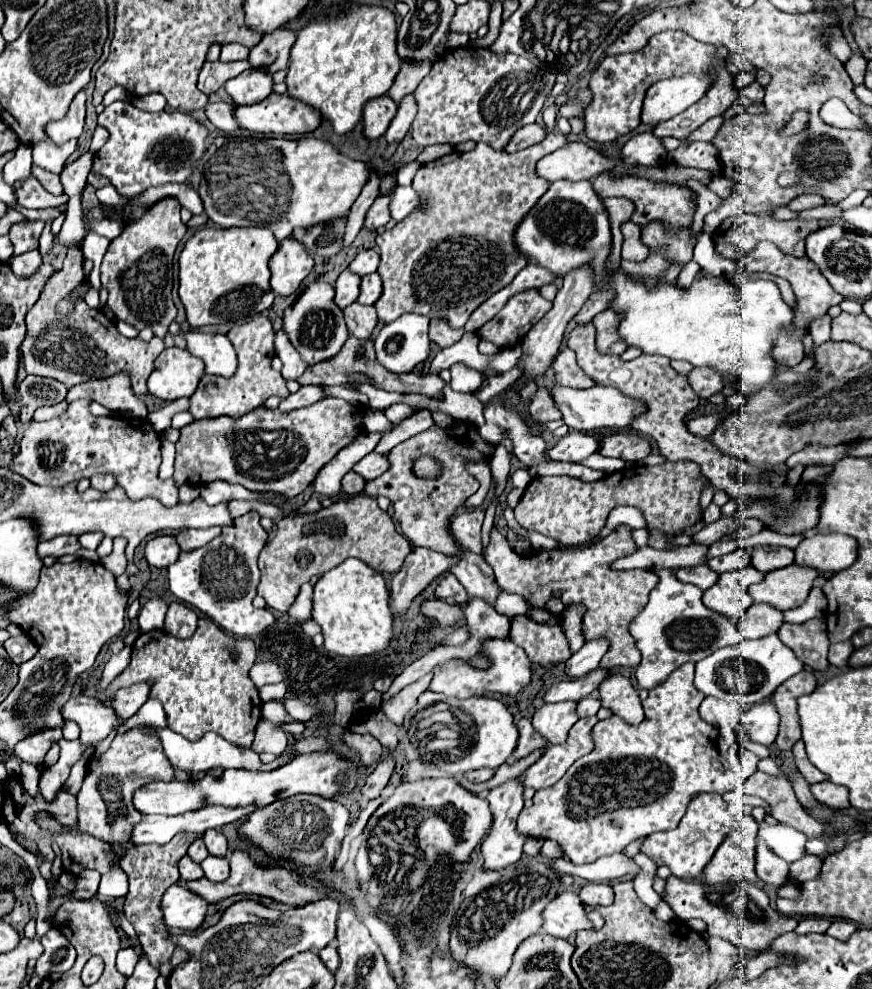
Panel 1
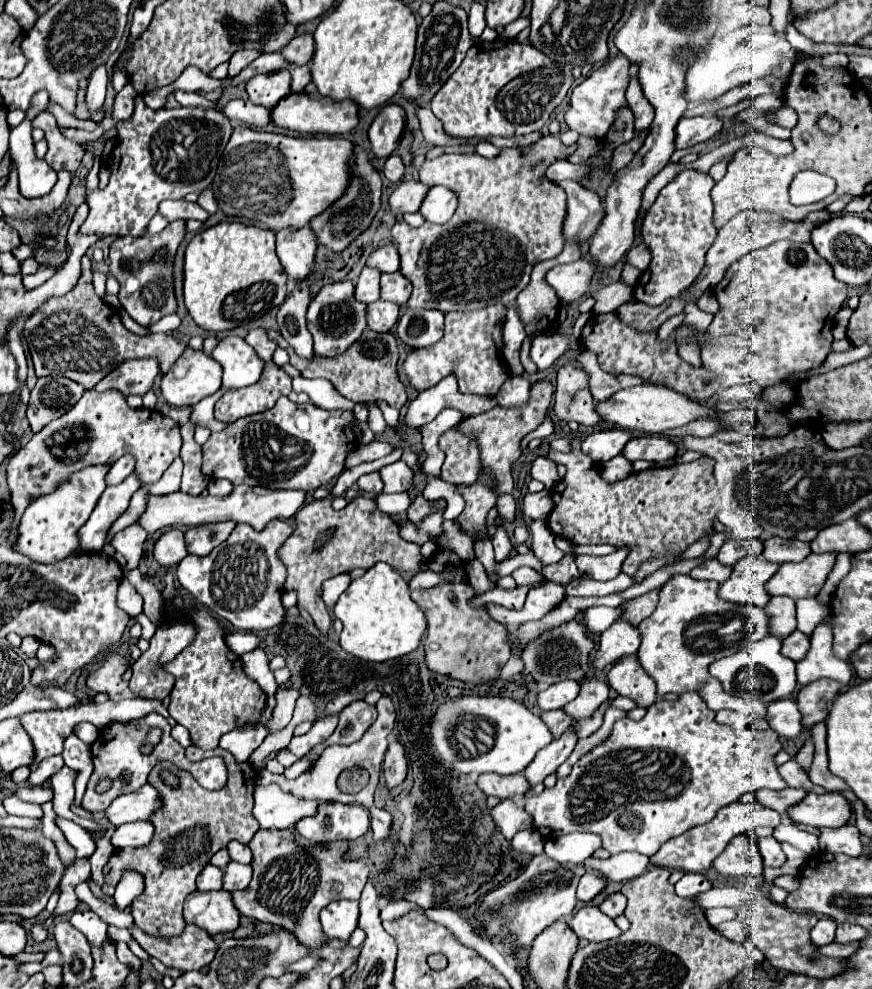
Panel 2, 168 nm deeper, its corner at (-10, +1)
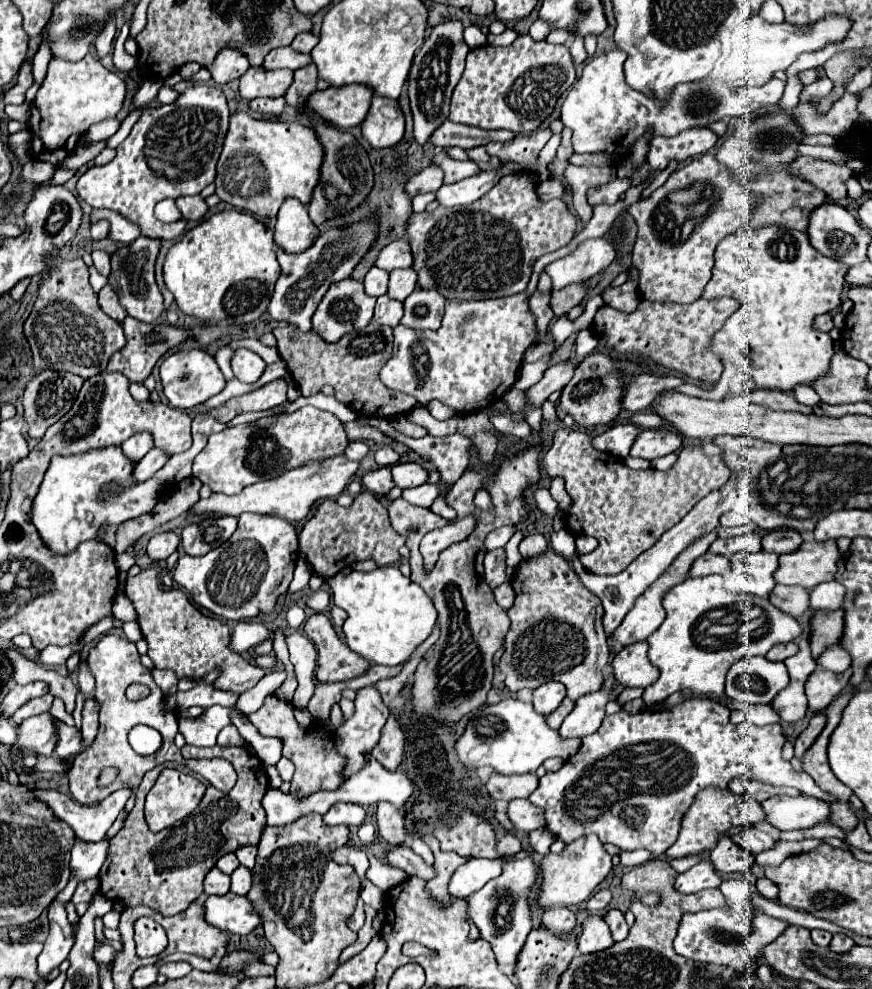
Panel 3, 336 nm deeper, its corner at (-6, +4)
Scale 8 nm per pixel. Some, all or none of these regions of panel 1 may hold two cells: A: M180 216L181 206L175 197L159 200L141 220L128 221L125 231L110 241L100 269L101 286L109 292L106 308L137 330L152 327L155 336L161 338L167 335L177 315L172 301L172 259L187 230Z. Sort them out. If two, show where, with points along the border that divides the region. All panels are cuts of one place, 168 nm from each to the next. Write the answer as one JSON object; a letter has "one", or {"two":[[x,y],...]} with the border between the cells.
{"A":"one"}

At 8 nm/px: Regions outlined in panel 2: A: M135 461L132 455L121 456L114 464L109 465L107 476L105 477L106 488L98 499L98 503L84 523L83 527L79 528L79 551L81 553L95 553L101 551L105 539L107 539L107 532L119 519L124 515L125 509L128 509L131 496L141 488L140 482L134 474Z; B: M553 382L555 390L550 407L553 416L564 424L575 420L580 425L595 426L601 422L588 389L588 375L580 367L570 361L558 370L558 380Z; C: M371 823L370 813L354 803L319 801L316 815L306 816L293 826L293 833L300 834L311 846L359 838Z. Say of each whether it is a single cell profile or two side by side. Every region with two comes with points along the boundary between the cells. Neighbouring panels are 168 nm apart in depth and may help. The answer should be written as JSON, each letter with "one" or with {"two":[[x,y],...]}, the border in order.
{"A":{"two":[[133,473],[130,473],[119,483],[106,487]]},"B":"one","C":"one"}

